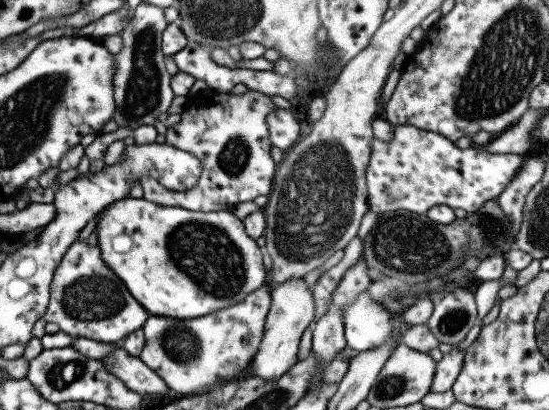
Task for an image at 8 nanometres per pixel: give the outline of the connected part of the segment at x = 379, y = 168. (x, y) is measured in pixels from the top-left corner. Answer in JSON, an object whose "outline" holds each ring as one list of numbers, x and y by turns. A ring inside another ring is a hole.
{"outline":[[392,125,393,137,389,141,379,141,372,138,370,158,365,172,367,190,367,211,373,213,387,213,389,211,411,211,423,215,427,209,437,205,445,205,449,209,462,209,471,213,481,204,494,200,507,187,522,167,527,155,514,153,489,153,476,149,479,145,470,145,463,150,453,145,442,135,417,129,412,125]]}

